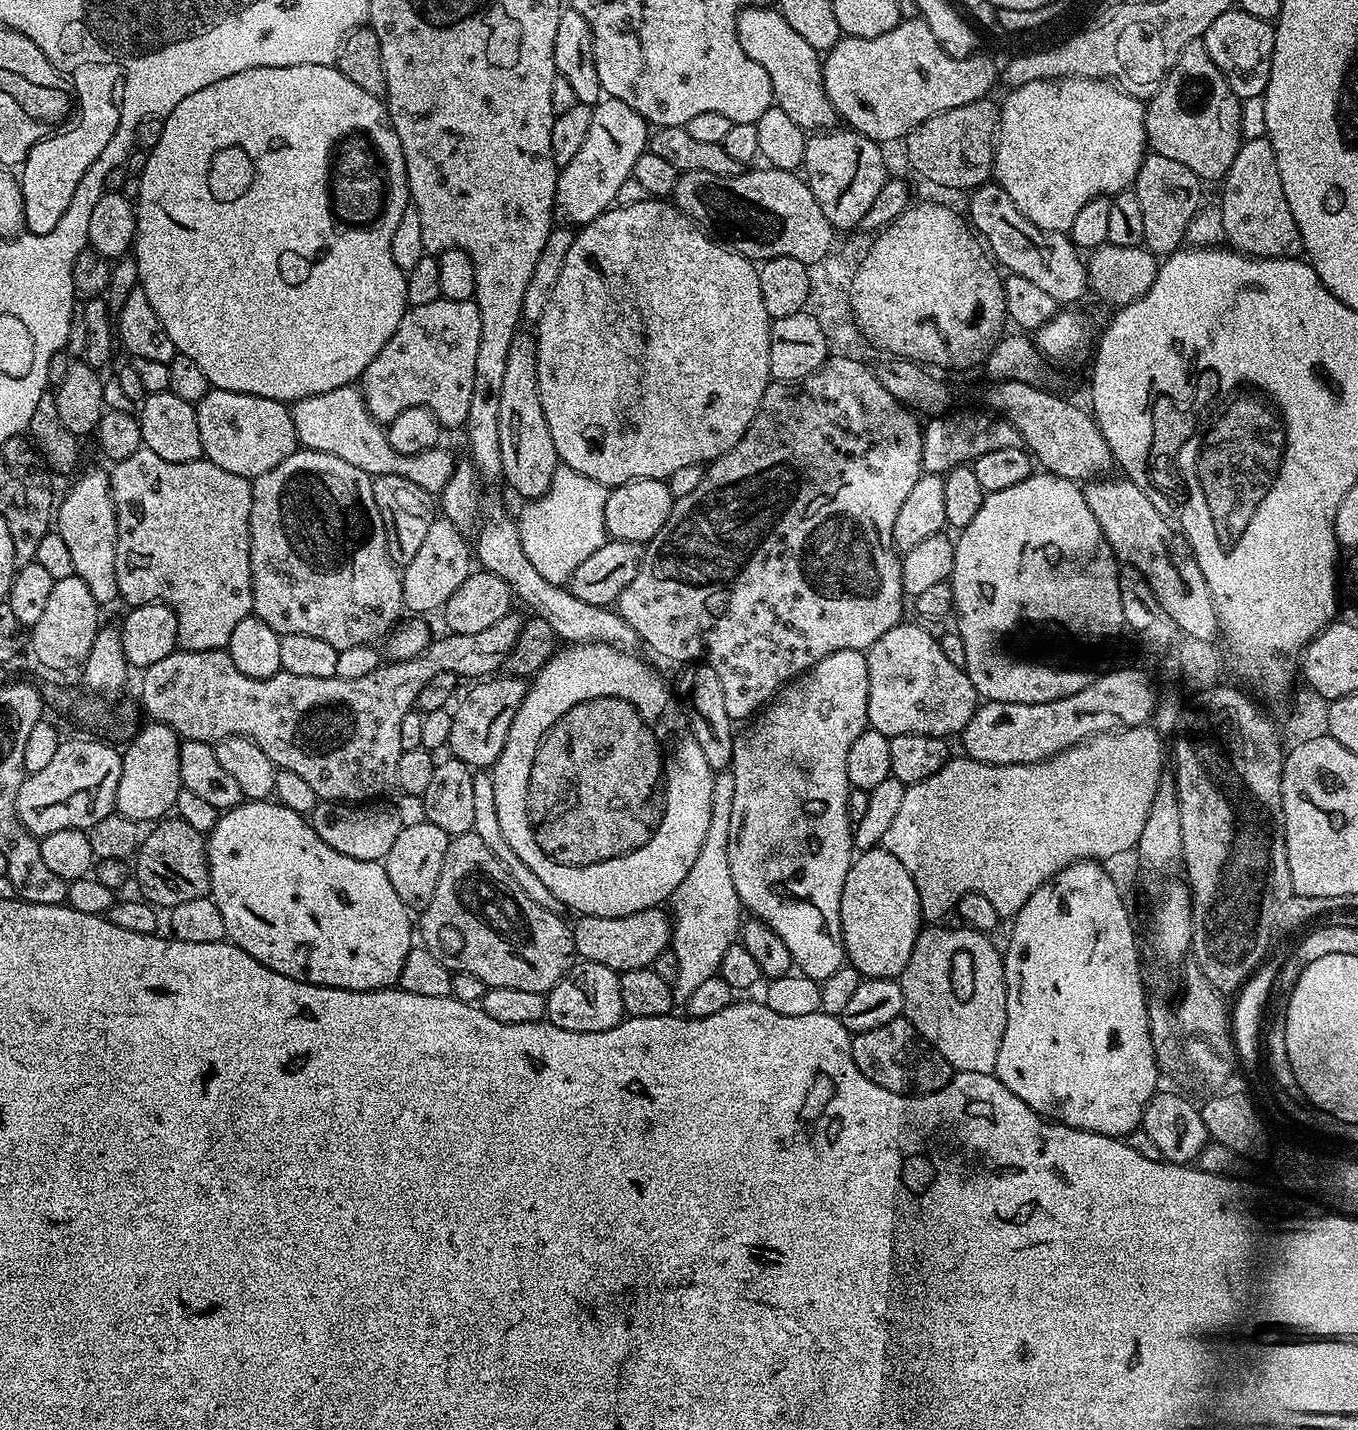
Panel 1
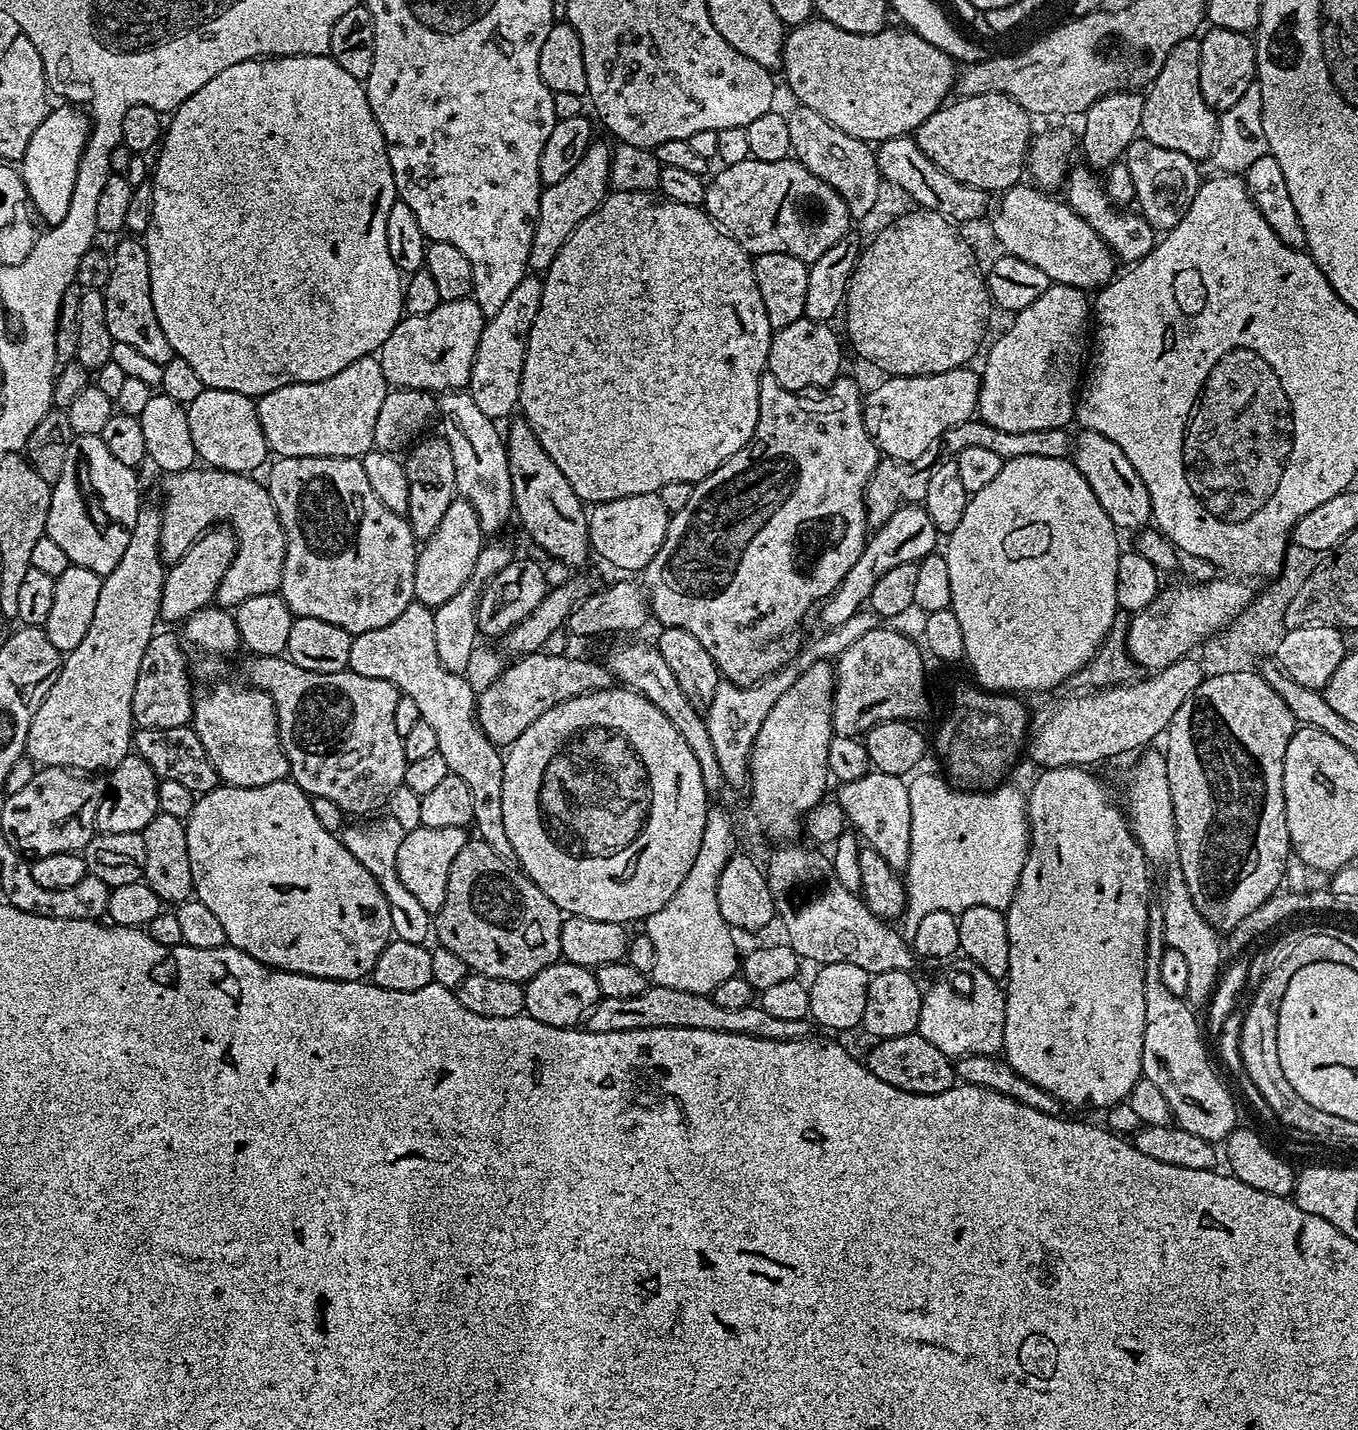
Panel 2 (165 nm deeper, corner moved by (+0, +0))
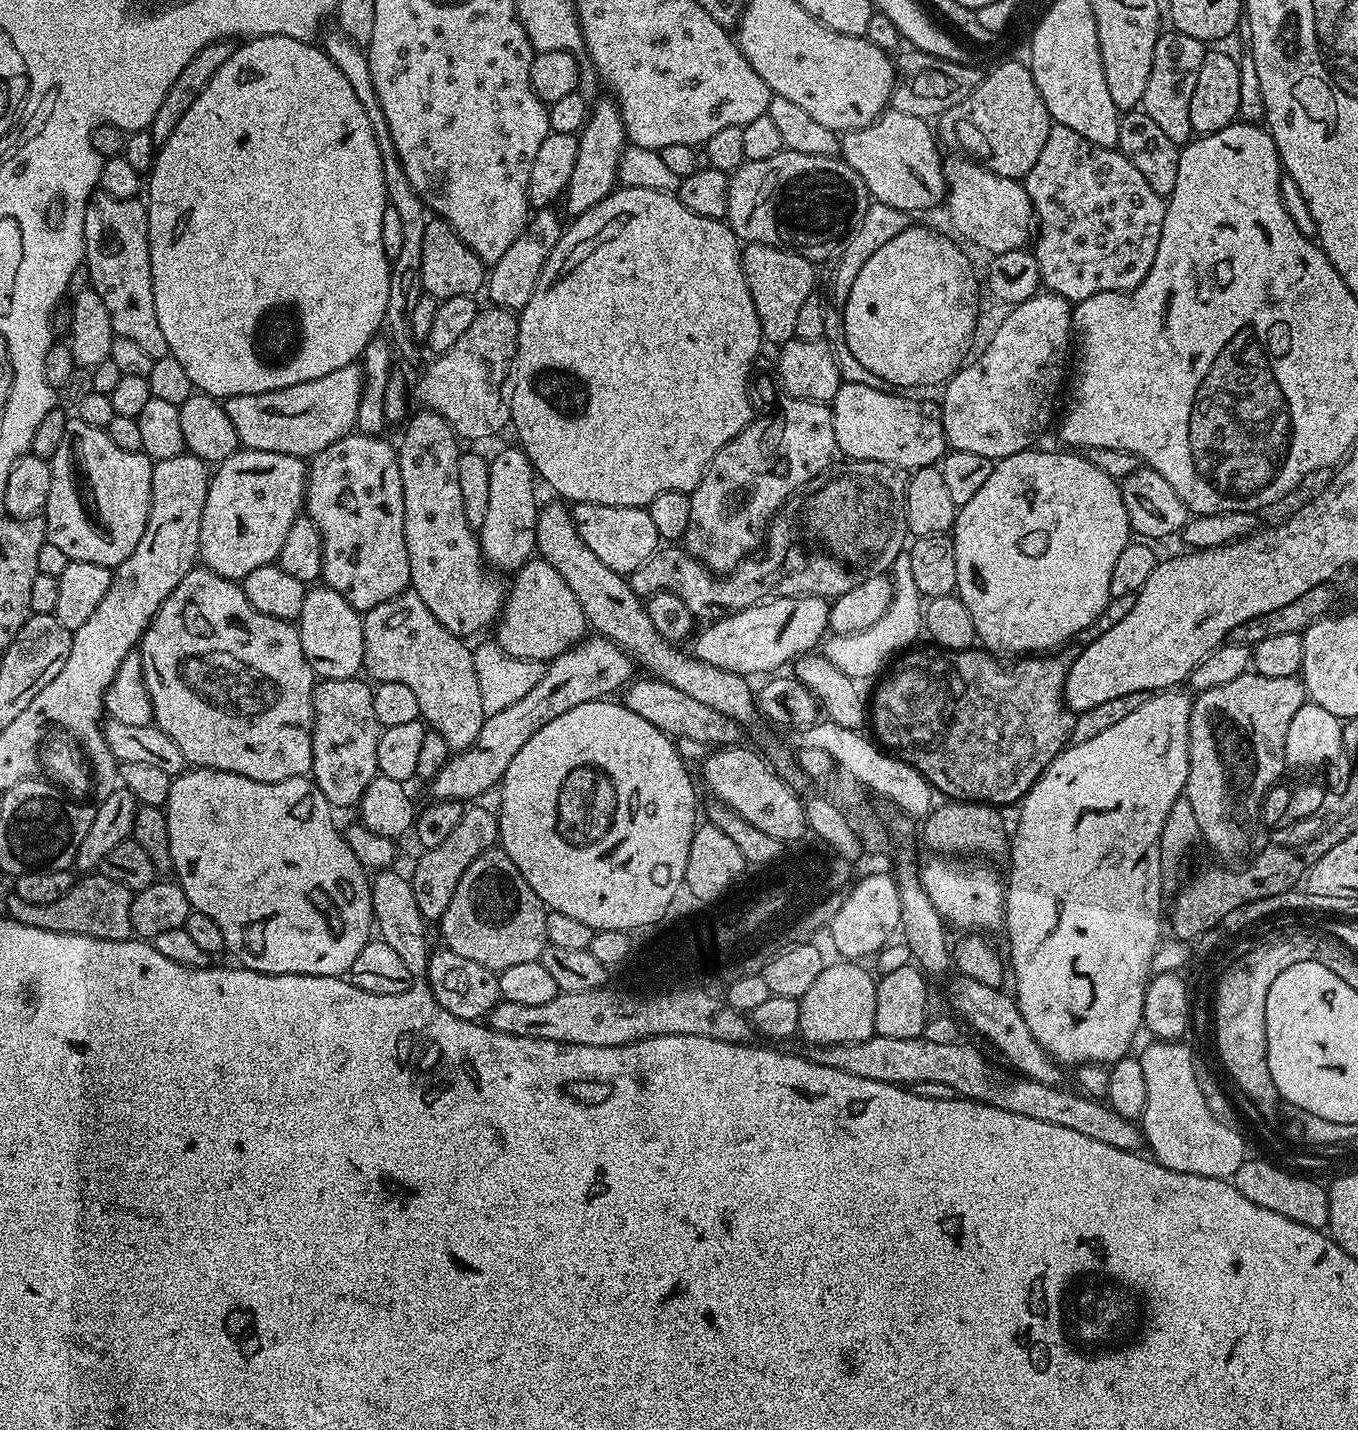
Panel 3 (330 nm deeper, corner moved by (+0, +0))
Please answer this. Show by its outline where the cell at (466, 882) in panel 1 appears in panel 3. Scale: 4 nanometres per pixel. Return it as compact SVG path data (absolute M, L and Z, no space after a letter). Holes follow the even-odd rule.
M497 846L478 854L478 858L466 866L466 874L462 874L458 890L454 890L454 898L450 898L450 906L446 906L446 914L438 921L438 928L444 935L443 943L450 951L462 954L462 958L470 958L470 962L478 962L478 966L486 966L499 974L521 962L539 960L542 950L549 945L546 938L547 917L546 905L538 898L538 894L534 894L504 849Z

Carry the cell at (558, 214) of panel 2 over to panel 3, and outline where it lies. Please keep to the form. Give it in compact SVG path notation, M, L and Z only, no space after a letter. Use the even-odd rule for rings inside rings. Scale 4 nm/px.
M552 208L539 209L529 219L522 234L518 234L518 238L514 238L514 242L507 248L506 254L502 254L502 258L498 258L498 262L491 265L486 276L486 293L488 292L489 298L492 299L489 301L495 307L519 310L526 306L526 302L530 302L530 298L534 294L534 286L538 282L554 246L558 246L560 241L562 223L560 224L559 218L554 213Z

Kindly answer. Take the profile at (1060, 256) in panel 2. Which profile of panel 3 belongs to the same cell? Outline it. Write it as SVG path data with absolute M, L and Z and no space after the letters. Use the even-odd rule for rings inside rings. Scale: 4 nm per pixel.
M971 158L963 159L943 161L946 209L953 226L987 254L1024 248L1034 236L1034 213L1023 183L994 174Z

